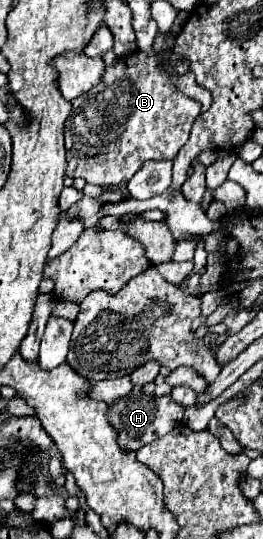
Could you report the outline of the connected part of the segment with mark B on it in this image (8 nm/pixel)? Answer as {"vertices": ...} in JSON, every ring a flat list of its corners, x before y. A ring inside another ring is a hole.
{"vertices":[[136,52,134,56,126,56,126,60,118,60,116,68,106,68,102,76,102,84,92,88,90,92,78,96,72,102,72,112,66,120,66,148,78,148,84,154,74,156,74,160,94,158,96,164,68,164,66,176,84,178,88,184,96,186,120,186,126,184,134,172,146,160,172,160,184,142,190,136,190,128,200,114,200,104,190,100,168,80,168,72,158,68,156,58,144,56,144,52]]}

